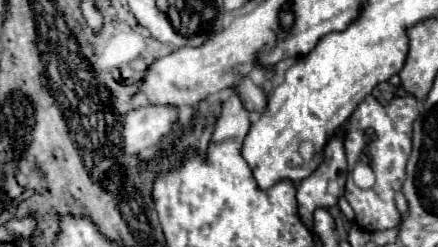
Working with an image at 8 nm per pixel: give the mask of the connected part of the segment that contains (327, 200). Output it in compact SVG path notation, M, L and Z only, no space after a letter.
M332 136L324 148L324 160L308 180L298 184L298 212L302 222L312 228L312 212L322 206L330 208L344 194L346 184L346 156L344 156L344 140L340 136Z

